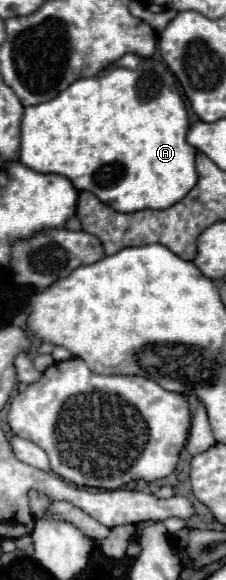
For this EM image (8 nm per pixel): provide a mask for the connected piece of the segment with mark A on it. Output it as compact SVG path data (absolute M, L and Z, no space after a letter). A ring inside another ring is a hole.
M153 58L143 60L135 70L129 68L121 68L121 66L113 66L107 70L101 70L97 76L91 78L81 78L77 82L73 82L67 90L63 90L59 96L55 96L49 102L37 104L37 106L27 106L25 114L23 114L23 122L21 122L21 150L19 150L19 160L31 168L33 172L41 172L41 174L61 174L67 176L77 190L87 190L93 192L101 202L109 204L111 208L119 210L119 212L137 212L137 210L165 210L169 206L173 206L175 202L179 202L181 198L187 196L187 192L197 184L197 170L195 170L195 148L187 142L187 132L189 132L189 116L187 116L187 108L185 102L177 90L175 84L175 76L173 72L169 72L169 68L163 62L157 62Z

